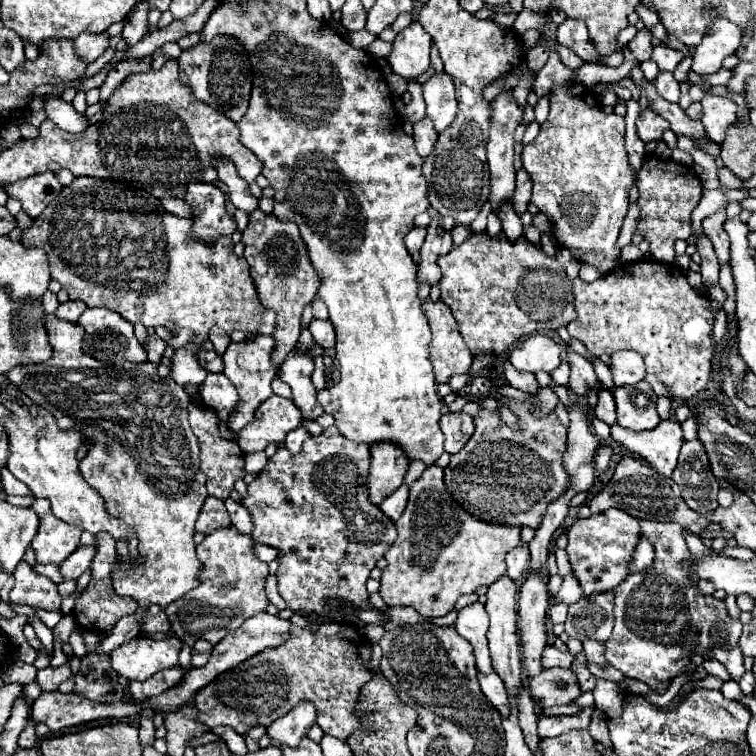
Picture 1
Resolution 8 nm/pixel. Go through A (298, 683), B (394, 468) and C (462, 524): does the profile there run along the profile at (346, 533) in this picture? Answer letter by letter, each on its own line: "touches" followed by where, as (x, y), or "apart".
A: touches (348, 621)
B: touches (367, 479)
C: touches (395, 540)

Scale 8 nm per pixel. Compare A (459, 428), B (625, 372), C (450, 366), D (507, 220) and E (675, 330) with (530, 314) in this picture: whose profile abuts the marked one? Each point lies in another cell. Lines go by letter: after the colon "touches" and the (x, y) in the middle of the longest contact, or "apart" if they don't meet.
A: apart
B: apart
C: touches (458, 326)
D: touches (509, 238)
E: touches (572, 303)

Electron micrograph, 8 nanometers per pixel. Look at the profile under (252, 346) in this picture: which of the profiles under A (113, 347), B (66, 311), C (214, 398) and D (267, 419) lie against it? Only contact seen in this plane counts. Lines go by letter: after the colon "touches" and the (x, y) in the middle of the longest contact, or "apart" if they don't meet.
A: apart
B: apart
C: touches (236, 392)
D: touches (255, 413)

